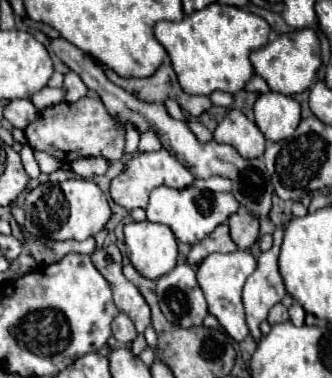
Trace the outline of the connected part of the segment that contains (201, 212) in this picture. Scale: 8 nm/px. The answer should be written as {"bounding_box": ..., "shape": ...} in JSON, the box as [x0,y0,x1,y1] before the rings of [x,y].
{"bounding_box":[147,177,241,245],"shape":[[[207,177],[207,179],[195,179],[185,189],[171,189],[171,187],[157,187],[151,193],[149,205],[147,205],[147,221],[169,225],[175,237],[183,243],[195,245],[197,241],[205,239],[217,225],[225,223],[241,203],[233,195],[233,181],[227,177]]]}

